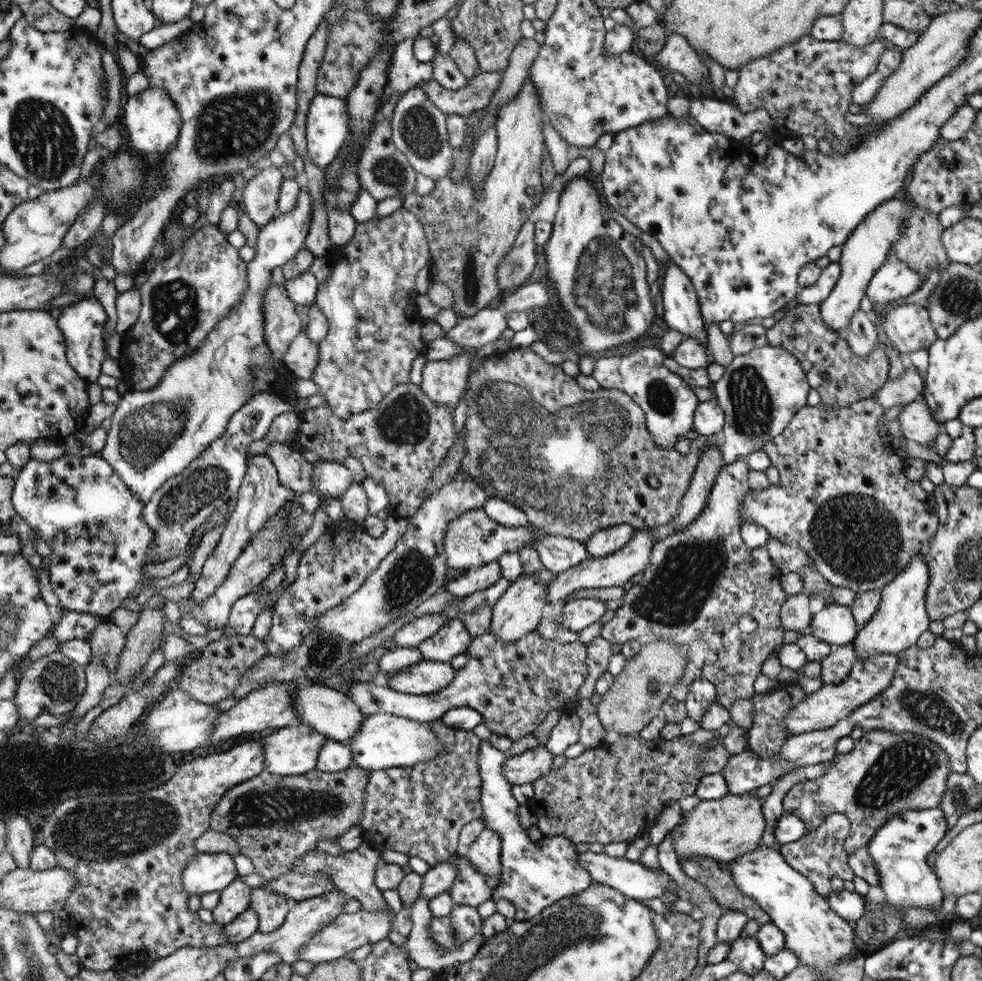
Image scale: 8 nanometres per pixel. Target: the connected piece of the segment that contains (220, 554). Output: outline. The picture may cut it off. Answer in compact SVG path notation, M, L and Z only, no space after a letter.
M258 455L247 458L248 469L245 478L238 488L236 506L230 518L224 526L224 532L218 542L216 548L207 560L204 562L200 577L195 582L195 588L190 595L196 603L201 603L204 599L212 596L216 592L216 588L222 585L224 579L228 576L230 567L234 561L240 556L240 553L246 549L252 537L260 532L265 526L265 522L278 513L278 510L288 502L288 500L298 500L302 504L302 508L312 517L320 508L320 496L314 491L296 493L288 487L284 487L278 479L277 469L274 467L272 460L266 455Z

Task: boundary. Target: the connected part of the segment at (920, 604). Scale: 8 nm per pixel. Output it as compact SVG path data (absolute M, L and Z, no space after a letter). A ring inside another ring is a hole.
M924 549L918 555L912 555L906 569L900 571L881 591L881 601L874 616L862 628L854 639L856 659L864 659L876 653L900 654L900 651L915 645L922 632L928 630L931 621L926 611L926 590L930 584L930 569L924 559Z

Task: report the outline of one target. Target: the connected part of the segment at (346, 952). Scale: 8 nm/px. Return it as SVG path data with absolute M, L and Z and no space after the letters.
M360 910L355 914L342 913L334 918L330 924L324 926L322 930L319 930L307 944L304 944L300 948L297 958L317 965L349 956L356 949L366 944L374 945L385 940L392 928L392 919L393 916L387 913L370 913L366 910Z

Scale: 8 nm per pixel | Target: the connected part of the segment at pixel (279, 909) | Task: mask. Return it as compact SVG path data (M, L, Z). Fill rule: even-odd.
M262 887L254 888L250 899L253 905L249 909L257 915L258 931L263 934L269 934L282 926L293 904L283 894L264 890Z

